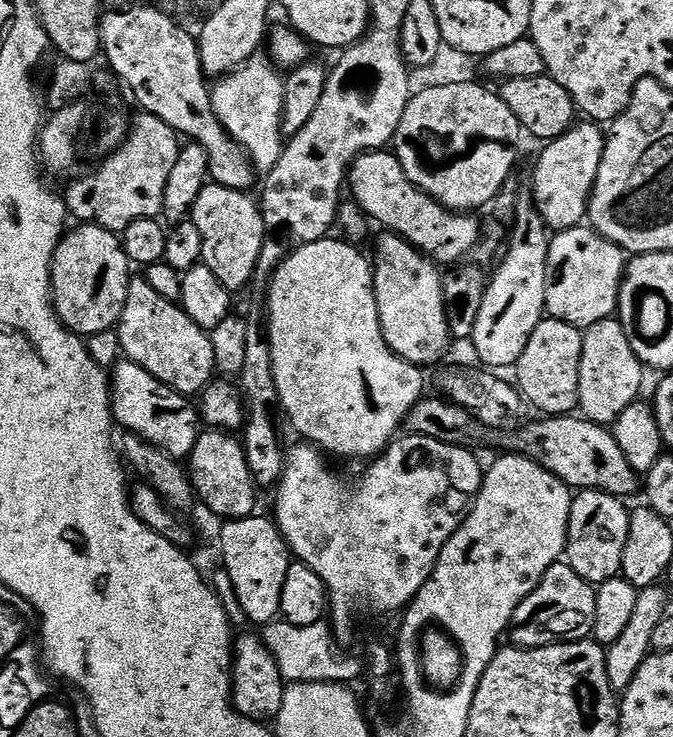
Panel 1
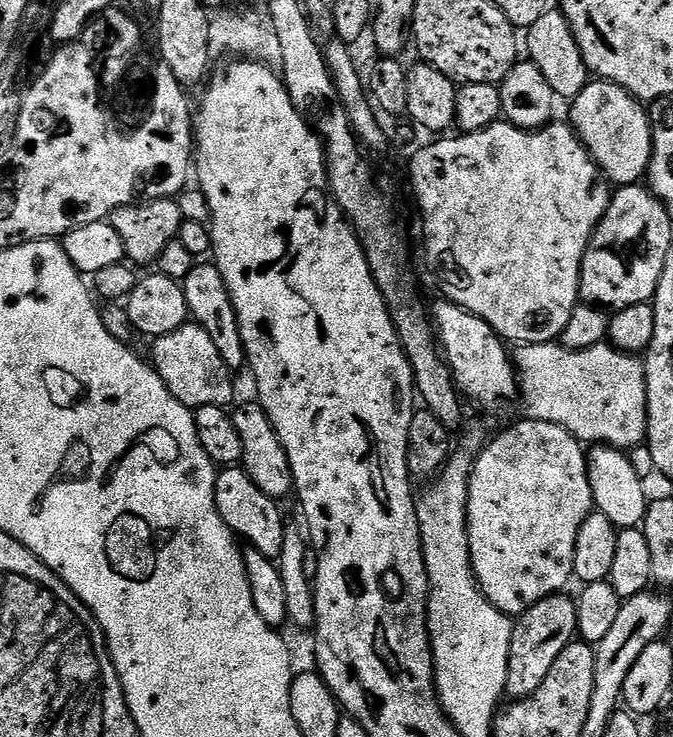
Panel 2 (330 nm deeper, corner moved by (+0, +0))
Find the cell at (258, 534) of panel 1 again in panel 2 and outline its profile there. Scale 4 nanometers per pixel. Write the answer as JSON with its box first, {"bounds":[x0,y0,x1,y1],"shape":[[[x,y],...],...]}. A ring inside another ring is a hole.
{"bounds":[214,466,286,561],"shape":[[[228,466],[216,477],[214,486],[214,502],[218,506],[218,514],[224,520],[224,524],[247,547],[258,550],[258,554],[266,554],[266,558],[279,561],[282,554],[282,538],[286,527],[286,519],[280,513],[281,505],[272,500],[246,474],[243,467]]]}

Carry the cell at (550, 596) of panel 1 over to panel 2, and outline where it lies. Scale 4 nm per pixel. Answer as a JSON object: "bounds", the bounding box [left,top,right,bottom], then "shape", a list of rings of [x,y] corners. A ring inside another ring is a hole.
{"bounds":[505,594,578,701],"shape":[[[557,594],[542,598],[530,610],[526,610],[515,621],[510,642],[510,662],[506,674],[505,693],[513,701],[524,699],[534,694],[538,686],[542,686],[546,674],[550,674],[550,666],[558,662],[558,654],[566,650],[568,644],[577,639],[578,614],[575,599],[568,594]]]}

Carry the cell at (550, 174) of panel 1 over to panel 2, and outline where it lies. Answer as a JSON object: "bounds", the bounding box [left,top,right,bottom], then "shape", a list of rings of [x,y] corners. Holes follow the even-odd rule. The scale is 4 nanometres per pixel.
{"bounds":[570,78,652,185],"shape":[[[596,78],[584,87],[582,94],[578,94],[576,99],[571,101],[570,108],[570,123],[575,128],[576,135],[587,146],[594,162],[613,185],[640,184],[647,177],[648,163],[652,157],[652,122],[649,109],[641,101],[622,90],[622,86]]]}

